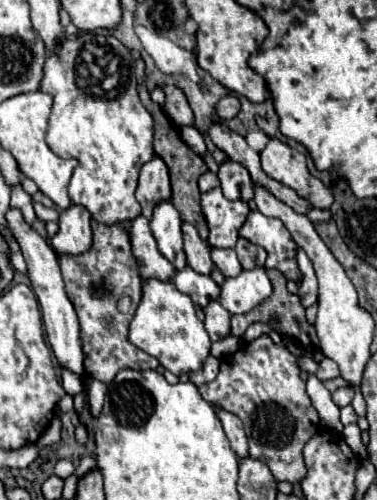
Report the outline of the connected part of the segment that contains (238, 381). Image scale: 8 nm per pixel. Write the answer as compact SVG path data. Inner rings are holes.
M261 335L237 353L223 357L219 375L199 387L203 399L243 421L251 457L273 465L271 473L275 481L297 483L305 477L307 471L301 449L319 431L319 415L305 393L299 371L297 357L289 353L285 345L277 345L269 335Z

